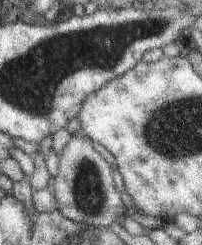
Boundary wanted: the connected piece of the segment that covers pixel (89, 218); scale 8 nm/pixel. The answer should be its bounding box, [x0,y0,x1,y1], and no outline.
[52,135,125,227]

